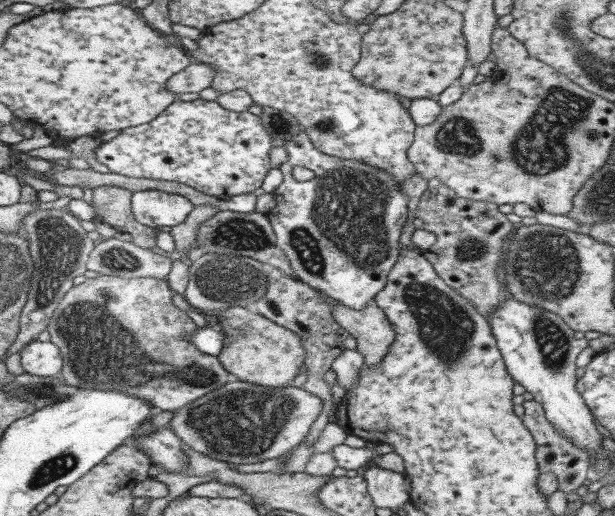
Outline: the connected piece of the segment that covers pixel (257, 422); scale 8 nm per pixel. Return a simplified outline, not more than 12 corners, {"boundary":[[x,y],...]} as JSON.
{"boundary":[[234,380],[174,410],[196,452],[288,455],[322,407],[301,387]]}

